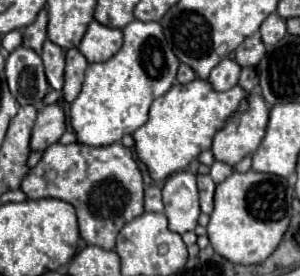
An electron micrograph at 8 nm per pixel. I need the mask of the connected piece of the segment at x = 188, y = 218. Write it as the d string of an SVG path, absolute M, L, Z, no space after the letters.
M189 171L173 173L163 185L163 205L171 231L179 235L193 231L199 217L199 193L195 175Z

